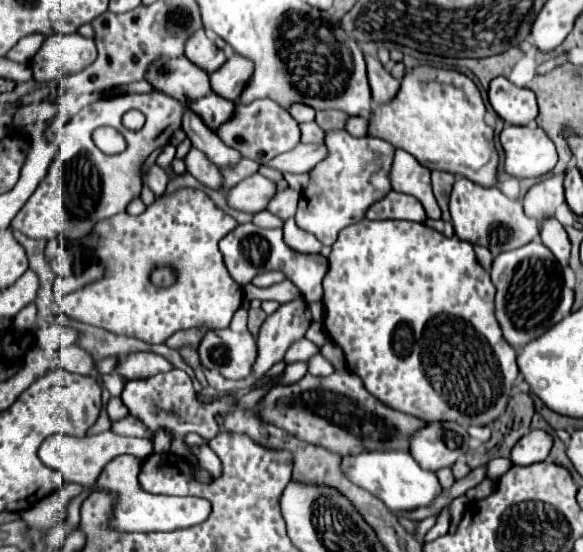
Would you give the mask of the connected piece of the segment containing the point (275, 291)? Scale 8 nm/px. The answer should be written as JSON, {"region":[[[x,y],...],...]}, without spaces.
{"region":[[[288,279],[278,283],[278,285],[272,285],[268,289],[256,289],[252,283],[248,283],[244,287],[244,293],[246,293],[246,299],[252,301],[252,299],[260,299],[260,301],[266,301],[266,299],[272,299],[272,301],[278,301],[280,305],[282,303],[290,303],[294,299],[300,299],[300,291],[298,287],[294,287]]]}

